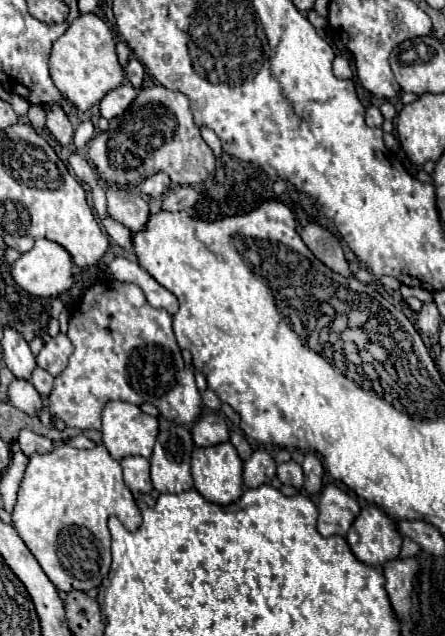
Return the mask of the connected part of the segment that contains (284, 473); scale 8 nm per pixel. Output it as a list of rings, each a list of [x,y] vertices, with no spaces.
[[[295,461],[281,463],[281,465],[277,465],[277,479],[281,483],[285,483],[285,485],[293,485],[293,487],[301,489],[301,485],[303,485],[303,469]]]

